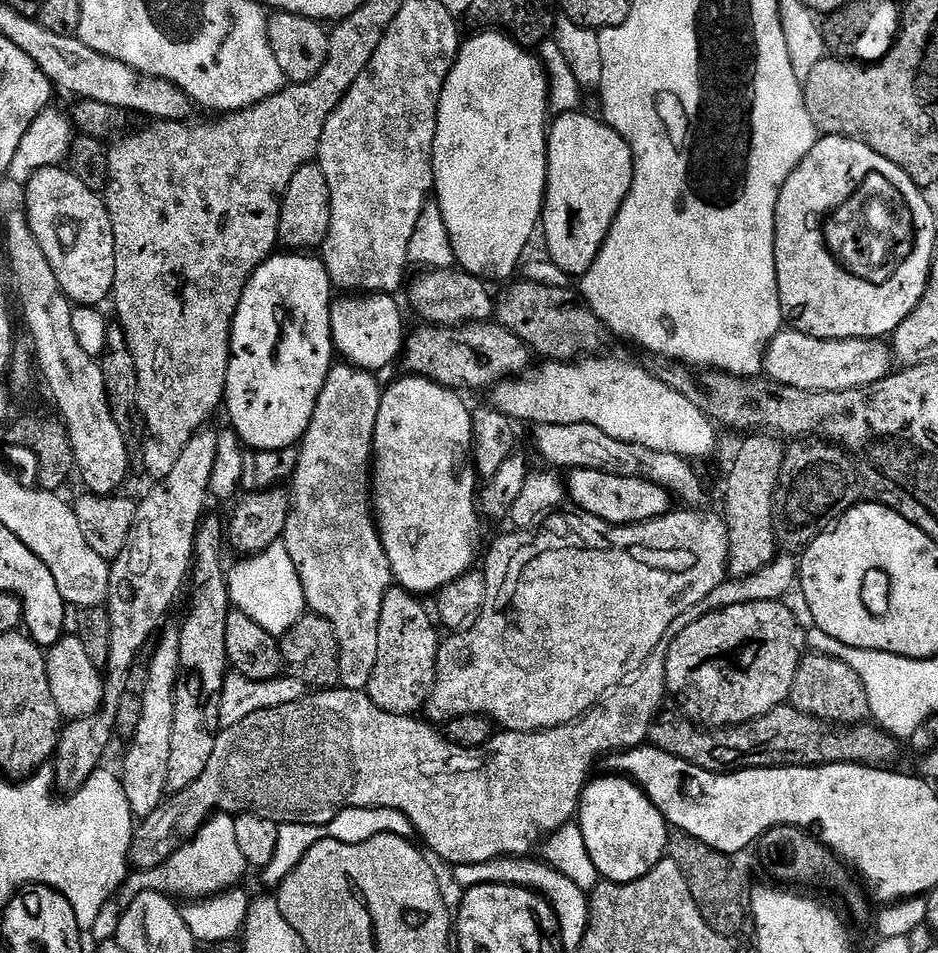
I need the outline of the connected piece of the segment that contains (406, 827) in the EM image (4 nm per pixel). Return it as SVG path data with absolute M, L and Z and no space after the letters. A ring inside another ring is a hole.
M392 807L347 808L340 812L338 818L334 818L329 824L323 825L283 824L279 827L279 838L274 858L263 871L262 876L264 876L264 880L268 885L272 888L278 888L281 882L296 869L298 862L309 852L310 848L320 840L332 839L346 842L347 845L357 845L369 841L370 838L377 837L378 834L393 833L396 836L411 839L415 832L415 826L408 816Z

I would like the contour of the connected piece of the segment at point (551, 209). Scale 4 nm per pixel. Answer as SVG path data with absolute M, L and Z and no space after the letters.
M580 110L559 113L551 121L550 131L548 134L548 194L544 197L544 214L542 217L542 236L548 239L548 252L552 263L568 273L572 278L583 277L585 272L592 268L592 263L598 258L600 251L604 249L604 244L608 240L608 235L612 229L612 223L616 221L616 216L620 208L628 199L628 193L632 191L632 179L636 176L636 165L631 148L624 143L624 138L616 133L609 124L605 124L603 119L592 116L583 116Z

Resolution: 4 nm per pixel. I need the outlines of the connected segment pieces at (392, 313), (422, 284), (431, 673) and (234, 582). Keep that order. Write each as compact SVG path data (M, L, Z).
M386 292L367 294L344 294L333 299L330 310L332 342L337 353L345 361L364 369L365 372L380 374L387 364L397 363L406 343L404 316L395 295Z
M459 267L434 268L421 271L421 276L412 284L412 308L421 316L421 321L432 326L447 326L458 328L461 324L482 324L491 321L496 315L497 297L492 297L489 281Z
M400 585L388 588L383 598L382 618L379 619L379 658L366 689L376 705L395 716L411 716L427 705L436 686L439 666L440 637L423 604L413 593Z
M273 542L255 557L248 558L245 564L240 564L227 577L231 607L238 612L244 612L258 626L265 628L269 634L277 638L297 624L305 615L306 605L302 582L296 573L294 562L288 553L288 547L282 542Z

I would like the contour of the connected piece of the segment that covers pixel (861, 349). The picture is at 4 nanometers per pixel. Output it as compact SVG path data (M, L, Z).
M782 330L769 347L766 372L784 388L801 387L801 372L803 383L814 385L817 392L848 391L889 375L888 356L890 360L889 345L880 340L819 340L813 336L801 336L795 330Z

